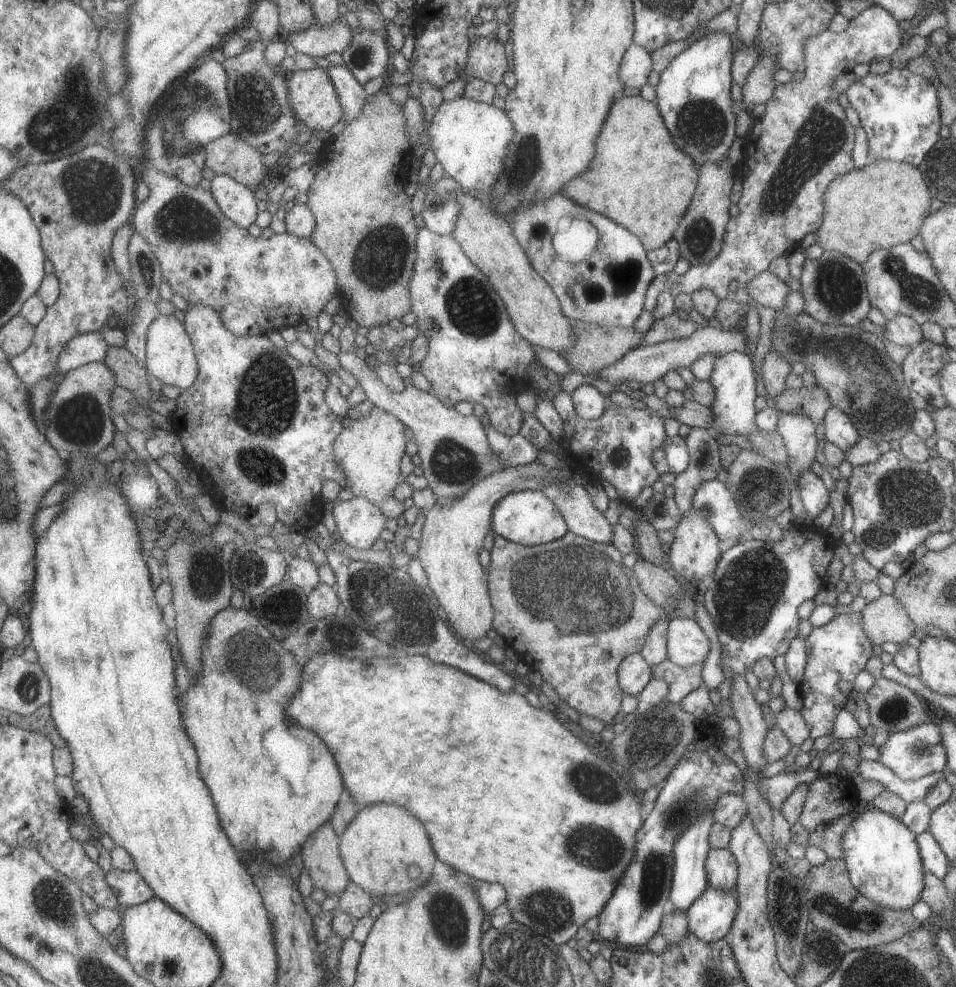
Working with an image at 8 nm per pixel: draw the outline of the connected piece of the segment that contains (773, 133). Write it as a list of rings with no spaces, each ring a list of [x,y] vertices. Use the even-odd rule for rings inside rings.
[[[873,4],[869,8],[862,10],[859,14],[857,14],[857,16],[855,16],[855,18],[849,20],[848,27],[845,28],[843,32],[840,32],[840,34],[831,32],[827,28],[819,34],[807,37],[803,40],[804,78],[798,82],[789,81],[788,83],[777,83],[774,86],[771,98],[765,102],[765,111],[763,116],[761,116],[760,119],[752,118],[753,126],[751,126],[751,129],[743,137],[743,140],[745,139],[749,142],[751,152],[745,152],[745,160],[743,160],[742,166],[738,172],[741,175],[741,177],[739,177],[739,181],[742,184],[742,193],[736,202],[738,214],[736,217],[730,217],[728,223],[725,225],[720,251],[715,255],[715,258],[710,260],[706,265],[689,266],[688,270],[682,275],[678,275],[674,271],[666,272],[665,275],[655,275],[654,280],[646,288],[644,309],[647,310],[647,312],[651,312],[651,310],[653,310],[657,295],[660,292],[666,292],[675,296],[679,293],[690,295],[692,292],[699,289],[709,289],[713,292],[713,294],[715,294],[715,296],[717,296],[718,299],[725,299],[730,296],[729,282],[731,282],[731,280],[737,280],[740,286],[747,284],[756,274],[759,274],[762,270],[767,269],[767,265],[771,262],[771,260],[790,253],[793,247],[801,243],[803,236],[818,230],[822,221],[824,209],[822,196],[826,191],[827,185],[830,183],[831,179],[834,179],[836,176],[844,175],[854,167],[854,162],[852,160],[854,126],[845,119],[845,113],[843,113],[843,109],[837,102],[838,94],[830,88],[831,81],[835,78],[835,76],[837,76],[837,74],[843,73],[843,70],[850,72],[853,66],[857,63],[869,64],[869,62],[871,62],[871,60],[875,60],[875,58],[881,59],[883,56],[890,57],[891,54],[899,48],[899,45],[901,45],[901,37],[898,37],[897,24],[898,22],[882,6]]]

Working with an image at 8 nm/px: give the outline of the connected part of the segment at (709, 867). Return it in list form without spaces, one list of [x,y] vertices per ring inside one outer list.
[[[728,848],[710,849],[704,869],[709,886],[721,890],[735,889],[738,866]]]

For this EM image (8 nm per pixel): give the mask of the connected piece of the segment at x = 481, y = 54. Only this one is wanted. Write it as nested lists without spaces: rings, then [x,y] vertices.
[[[494,37],[473,38],[470,46],[470,59],[465,68],[463,80],[469,82],[473,78],[483,79],[484,81],[501,84],[509,64],[507,64],[507,54],[505,54],[505,46],[500,40]]]

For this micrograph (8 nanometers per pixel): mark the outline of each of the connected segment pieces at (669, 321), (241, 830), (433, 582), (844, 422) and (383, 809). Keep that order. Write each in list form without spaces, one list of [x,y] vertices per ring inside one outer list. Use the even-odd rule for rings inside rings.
[[[674,312],[672,315],[654,320],[650,328],[642,334],[642,343],[639,347],[682,339],[693,334],[699,327],[690,318],[683,320]]]
[[[235,608],[219,612],[212,620],[212,626],[204,642],[203,662],[204,673],[198,677],[197,681],[193,680],[193,684],[190,685],[186,694],[180,697],[187,732],[191,736],[191,740],[195,740],[195,746],[197,746],[197,752],[201,758],[203,780],[207,780],[207,786],[211,789],[211,794],[215,796],[215,804],[219,804],[219,814],[223,816],[223,828],[227,828],[226,833],[240,852],[244,865],[247,867],[248,863],[269,863],[276,867],[287,866],[288,868],[292,864],[293,856],[297,852],[301,855],[306,840],[332,820],[343,794],[347,791],[338,762],[327,743],[311,729],[297,726],[297,723],[285,718],[286,708],[290,706],[294,696],[301,691],[304,677],[303,663],[299,663],[294,652],[285,646],[284,641],[277,640],[253,614],[249,614],[247,610]]]
[[[541,461],[489,473],[458,497],[439,497],[425,515],[416,557],[429,578],[428,589],[447,612],[448,622],[459,638],[481,640],[494,628],[494,604],[490,595],[488,574],[481,566],[479,550],[487,532],[493,528],[494,510],[507,495],[531,489],[543,491],[557,479],[571,480],[574,471],[548,467]]]
[[[829,407],[825,412],[822,424],[824,425],[825,442],[833,443],[844,454],[860,439],[850,418],[837,407]]]
[[[375,803],[361,809],[359,816],[349,825],[347,832],[342,834],[342,857],[350,872],[350,880],[368,890],[376,897],[385,894],[403,894],[413,892],[433,878],[433,868],[438,854],[435,852],[431,837],[425,826],[409,814],[405,807],[393,803]]]

